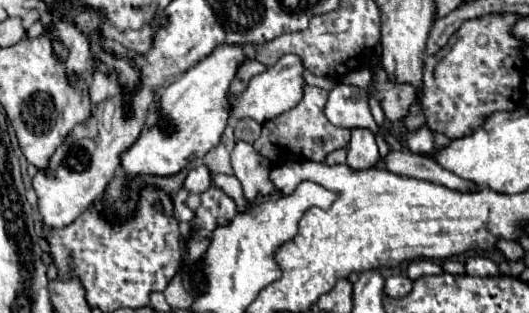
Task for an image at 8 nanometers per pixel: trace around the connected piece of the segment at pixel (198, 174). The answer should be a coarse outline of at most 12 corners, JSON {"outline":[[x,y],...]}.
{"outline":[[205,165],[191,169],[183,187],[201,195],[211,185]]}

